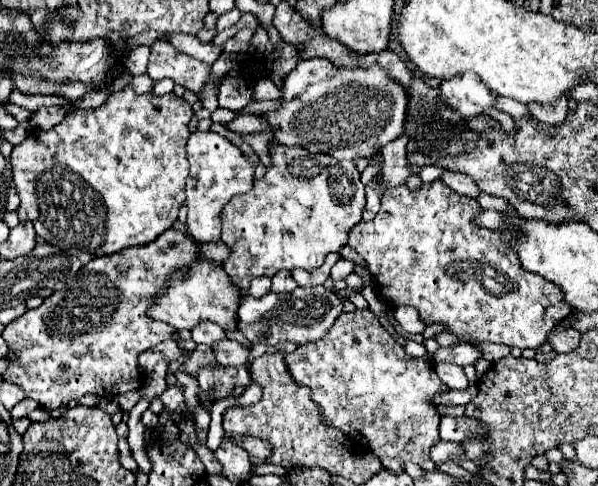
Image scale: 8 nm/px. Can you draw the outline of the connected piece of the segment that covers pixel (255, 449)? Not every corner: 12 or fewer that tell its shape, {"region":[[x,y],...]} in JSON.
{"region":[[236,436],[234,444],[250,454],[252,466],[264,464],[272,454],[266,440]]}

